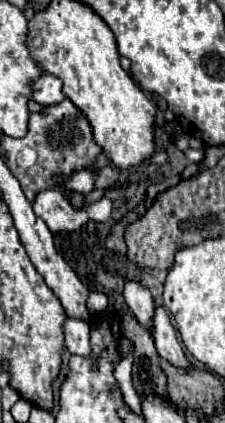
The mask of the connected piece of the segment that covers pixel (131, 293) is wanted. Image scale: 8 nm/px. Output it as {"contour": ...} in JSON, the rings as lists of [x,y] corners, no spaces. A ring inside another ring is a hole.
{"contour":[[[125,281],[125,301],[131,309],[131,313],[137,317],[137,321],[151,331],[153,329],[153,313],[155,313],[155,301],[147,287],[143,287],[137,281]]]}

